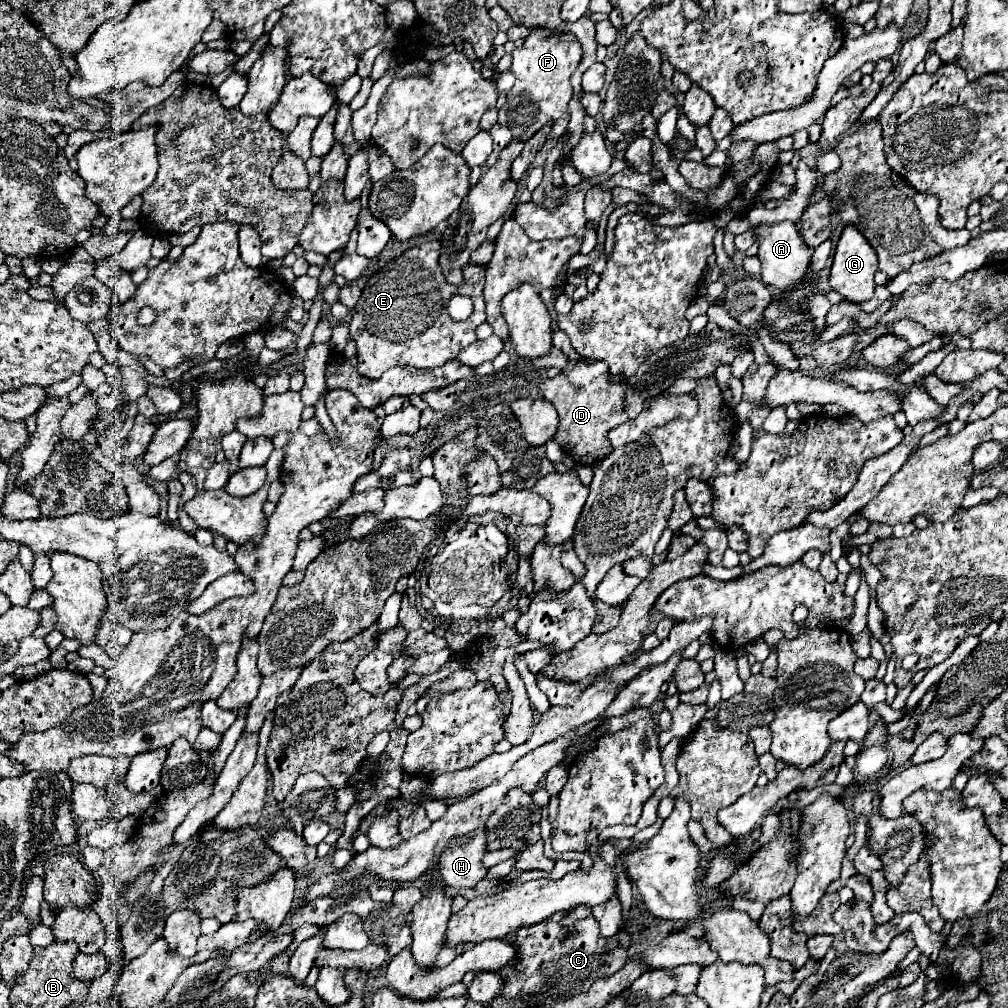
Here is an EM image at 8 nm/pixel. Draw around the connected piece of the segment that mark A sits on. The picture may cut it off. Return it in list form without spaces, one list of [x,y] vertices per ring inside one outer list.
[[[782,221],[782,223],[774,223],[774,225],[760,225],[756,229],[756,235],[758,235],[758,259],[762,261],[762,271],[760,271],[762,281],[766,285],[778,287],[782,291],[792,287],[792,283],[800,283],[806,275],[812,251],[804,245],[800,233],[796,231],[796,225],[792,221]]]

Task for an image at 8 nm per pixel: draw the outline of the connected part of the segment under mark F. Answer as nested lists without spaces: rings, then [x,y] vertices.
[[[536,27],[526,37],[522,49],[516,47],[512,51],[512,57],[514,63],[510,71],[516,75],[516,83],[508,95],[506,107],[498,111],[498,123],[510,127],[514,137],[528,141],[548,121],[556,123],[564,113],[568,113],[568,103],[572,99],[570,75],[582,59],[582,47],[572,33]]]

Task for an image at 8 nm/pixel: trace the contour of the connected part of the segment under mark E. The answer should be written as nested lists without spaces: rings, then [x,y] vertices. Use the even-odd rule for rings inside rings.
[[[432,239],[404,251],[368,279],[350,319],[350,337],[358,345],[360,375],[380,379],[384,371],[396,365],[416,365],[418,369],[440,367],[476,341],[474,329],[486,321],[482,295],[486,267],[466,263],[462,267],[462,285],[450,285],[444,279],[438,259],[440,241]],[[454,295],[468,295],[474,301],[474,311],[466,321],[458,323],[446,311]],[[390,339],[400,339],[400,343]]]

